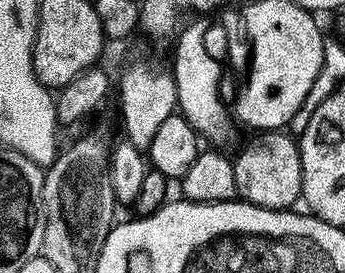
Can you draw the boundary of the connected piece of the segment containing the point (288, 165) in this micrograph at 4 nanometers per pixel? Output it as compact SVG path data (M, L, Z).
M264 132L241 152L240 155L235 155L236 163L236 180L237 180L237 195L243 201L249 202L251 206L260 206L263 210L282 210L285 212L291 211L292 206L297 201L298 203L304 196L304 173L302 172L302 156L297 139L288 132Z

